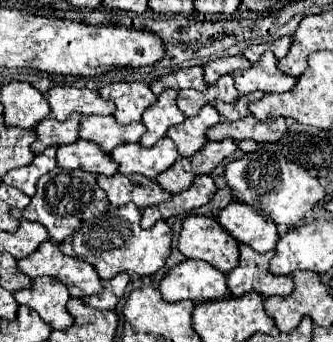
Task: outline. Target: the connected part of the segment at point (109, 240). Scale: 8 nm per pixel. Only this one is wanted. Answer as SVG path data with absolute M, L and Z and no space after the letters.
M135 205L109 209L103 215L85 221L77 233L59 245L59 249L69 257L91 263L103 281L129 271L137 275L153 275L165 265L165 259L171 253L171 227L165 221L157 221L151 229L143 229L139 219L141 211Z

